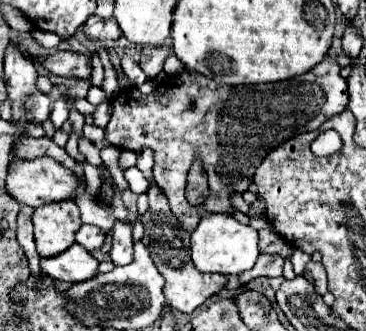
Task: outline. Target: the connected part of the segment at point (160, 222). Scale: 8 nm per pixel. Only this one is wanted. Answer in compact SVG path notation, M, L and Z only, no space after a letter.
M149 187L147 195L149 195L149 211L145 215L141 215L141 223L145 227L143 243L153 253L151 257L155 261L159 273L165 277L163 293L167 297L167 305L179 313L193 313L201 303L205 303L211 295L219 293L227 285L227 277L213 275L213 273L201 273L195 269L191 255L189 255L189 233L181 231L177 219L173 217L173 213L169 209L169 203L167 203L163 191L157 187Z

